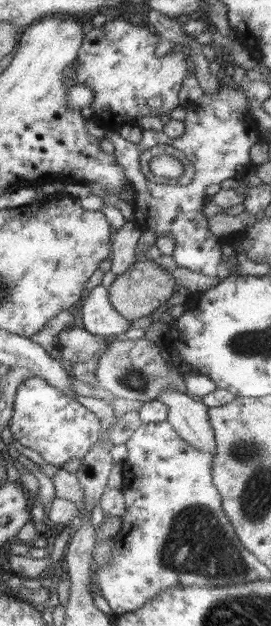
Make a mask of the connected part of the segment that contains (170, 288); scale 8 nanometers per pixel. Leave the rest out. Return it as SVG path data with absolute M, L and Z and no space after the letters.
M153 260L135 261L133 266L127 272L117 275L116 279L108 288L108 297L111 306L122 314L127 320L139 320L143 316L157 314L159 305L171 298L176 291L178 284L175 283L175 277L159 267Z

